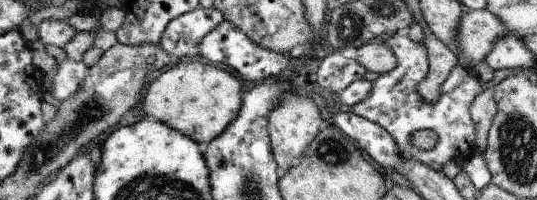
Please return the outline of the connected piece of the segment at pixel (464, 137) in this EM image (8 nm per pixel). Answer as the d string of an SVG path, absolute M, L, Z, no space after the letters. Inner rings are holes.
M407 32L393 34L383 39L386 47L390 47L398 58L398 65L388 73L380 74L376 80L371 81L370 95L352 107L352 111L384 127L394 138L400 155L413 162L426 163L432 169L442 171L442 167L450 161L464 164L465 160L478 151L476 145L476 126L470 115L470 105L474 98L482 91L482 80L478 73L460 67L458 63L450 77L440 87L440 99L437 103L422 101L418 95L418 83L428 75L428 54L426 46L416 43L407 36ZM420 130L432 130L438 135L439 144L430 151L424 151L412 145L412 133Z

